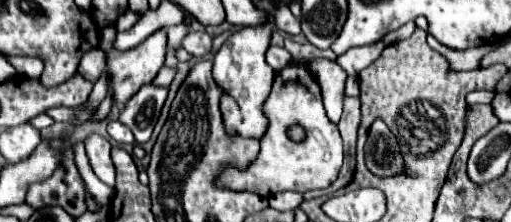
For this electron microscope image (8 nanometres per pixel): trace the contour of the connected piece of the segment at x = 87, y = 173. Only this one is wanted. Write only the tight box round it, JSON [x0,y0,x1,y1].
[73,143,113,205]

